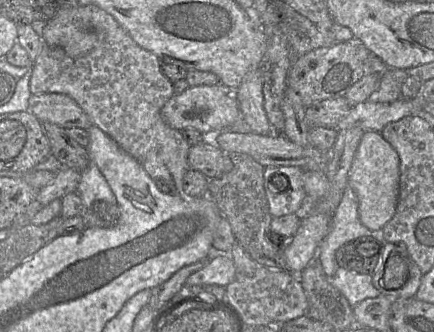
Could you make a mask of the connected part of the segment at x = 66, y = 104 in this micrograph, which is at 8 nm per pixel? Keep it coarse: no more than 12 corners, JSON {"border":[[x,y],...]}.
{"border":[[32,95],[28,111],[66,130],[92,122],[68,95]]}

